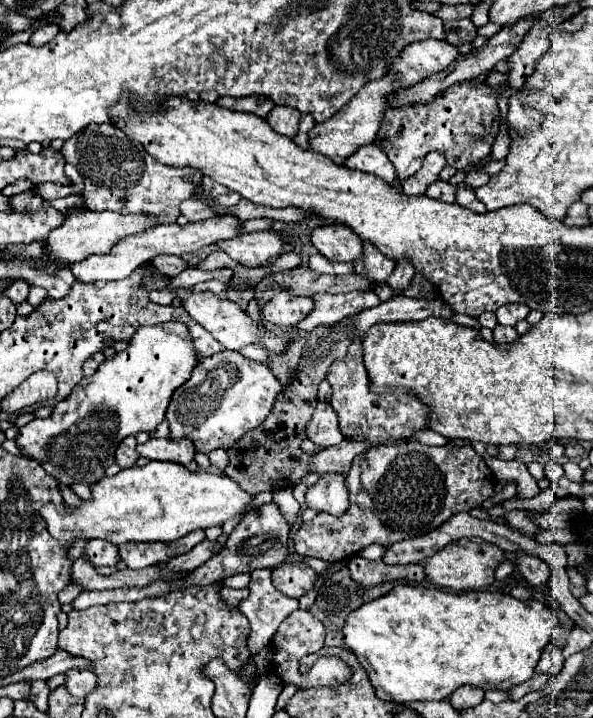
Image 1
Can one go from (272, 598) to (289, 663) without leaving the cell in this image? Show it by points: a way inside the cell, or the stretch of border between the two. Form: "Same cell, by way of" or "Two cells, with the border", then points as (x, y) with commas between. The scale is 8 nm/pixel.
Two cells, with the border (271, 645), (273, 636), (277, 633), (279, 626), (285, 621), (285, 618), (288, 618), (294, 611), (297, 611), (299, 609)

